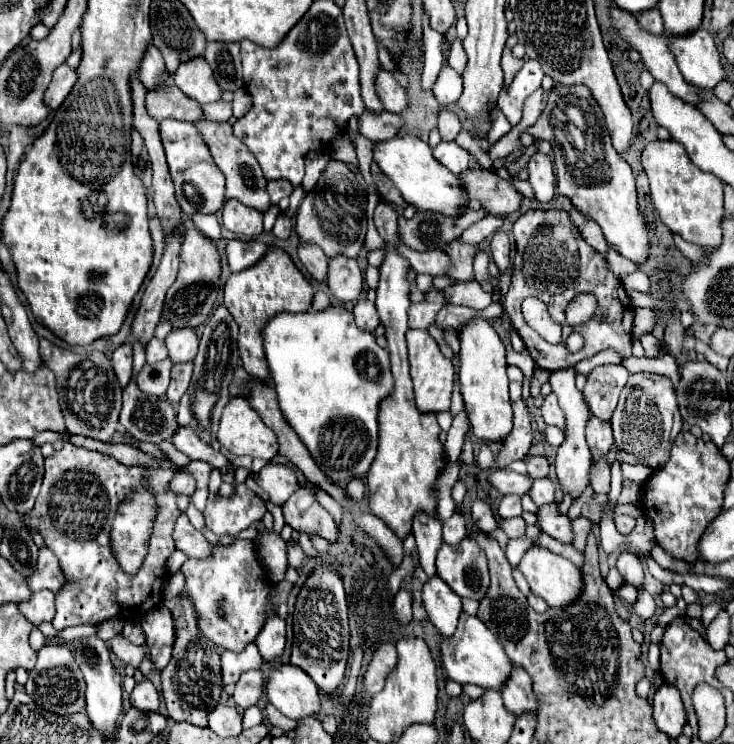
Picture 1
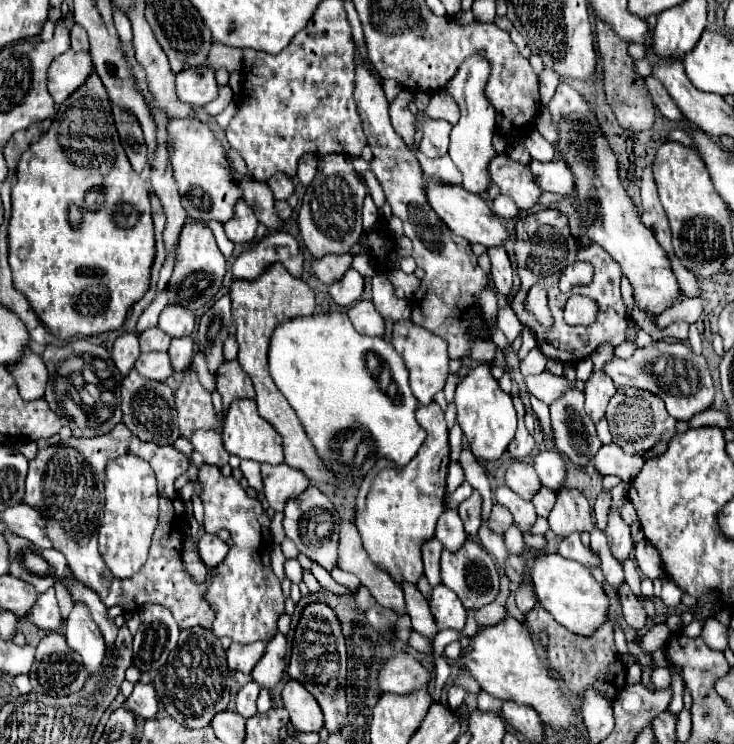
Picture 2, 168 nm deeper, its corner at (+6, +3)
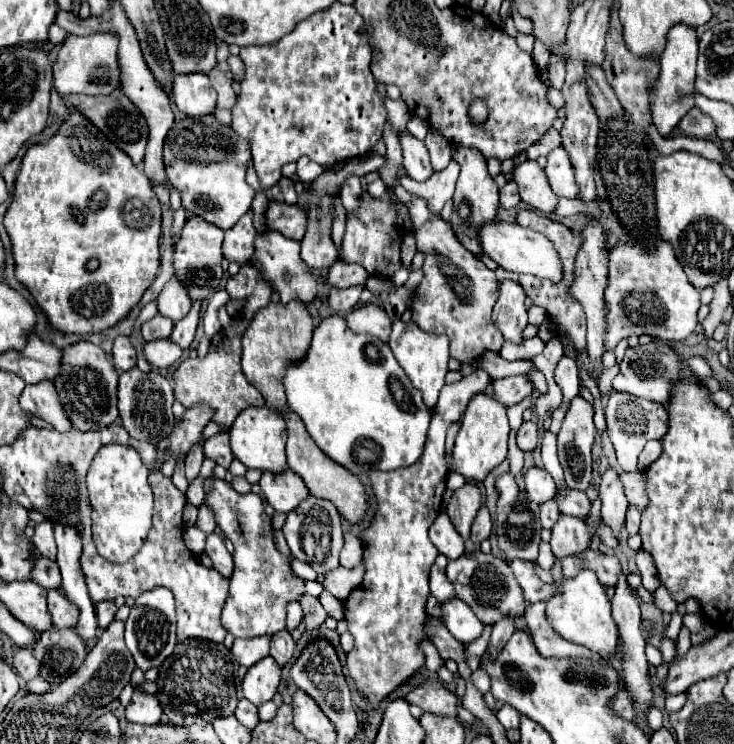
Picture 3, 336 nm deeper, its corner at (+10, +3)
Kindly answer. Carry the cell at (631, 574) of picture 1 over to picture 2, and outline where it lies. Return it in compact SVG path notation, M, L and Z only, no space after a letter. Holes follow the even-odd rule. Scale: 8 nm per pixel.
M618 512L608 514L608 526L606 526L606 536L608 536L608 546L612 556L618 562L624 562L630 558L634 542L630 538L630 526L620 518Z

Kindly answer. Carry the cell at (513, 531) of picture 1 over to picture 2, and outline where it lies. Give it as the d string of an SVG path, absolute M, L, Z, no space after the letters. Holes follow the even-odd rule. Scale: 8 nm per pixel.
M494 504L492 514L490 514L490 520L488 520L490 530L492 530L492 532L496 532L496 534L504 534L504 532L512 526L512 522L514 522L514 520L512 520L510 510L506 510L504 506Z

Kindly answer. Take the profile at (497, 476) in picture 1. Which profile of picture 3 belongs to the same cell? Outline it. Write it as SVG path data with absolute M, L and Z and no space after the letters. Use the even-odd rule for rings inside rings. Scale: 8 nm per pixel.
M530 468L524 474L524 488L526 496L538 504L544 504L556 496L556 484L544 468Z

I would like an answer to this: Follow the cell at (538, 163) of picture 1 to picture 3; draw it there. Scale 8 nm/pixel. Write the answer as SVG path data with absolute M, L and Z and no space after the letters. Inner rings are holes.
M562 146L556 148L548 156L546 176L548 176L548 182L550 182L556 196L564 196L564 198L576 198L578 196L578 184L574 178L574 168L572 168L572 162L570 162L570 158Z

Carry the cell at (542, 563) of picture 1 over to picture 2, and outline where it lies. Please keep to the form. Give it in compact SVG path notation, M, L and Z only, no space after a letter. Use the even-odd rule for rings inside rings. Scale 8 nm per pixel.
M540 552L528 558L528 568L538 594L538 602L554 616L558 624L578 634L592 634L594 628L604 622L608 612L608 598L602 590L602 584L592 578L586 566L576 560L566 560L560 554Z

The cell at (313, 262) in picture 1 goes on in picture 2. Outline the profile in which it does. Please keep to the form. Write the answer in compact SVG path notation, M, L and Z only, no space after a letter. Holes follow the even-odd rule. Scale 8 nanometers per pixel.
M326 254L322 258L312 260L310 272L316 280L320 280L322 284L332 284L338 278L342 278L342 274L350 268L352 264L352 256L350 254L342 254L342 256L334 256L334 254Z

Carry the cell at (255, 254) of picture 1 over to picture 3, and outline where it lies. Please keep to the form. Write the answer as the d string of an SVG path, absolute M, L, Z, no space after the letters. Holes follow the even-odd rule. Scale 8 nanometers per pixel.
M274 230L260 234L256 236L256 254L254 254L252 264L262 270L266 282L274 284L274 288L278 290L282 298L282 304L288 304L290 300L300 300L300 302L310 304L316 298L318 282L316 282L316 276L310 272L310 268L300 258L300 242L290 240Z

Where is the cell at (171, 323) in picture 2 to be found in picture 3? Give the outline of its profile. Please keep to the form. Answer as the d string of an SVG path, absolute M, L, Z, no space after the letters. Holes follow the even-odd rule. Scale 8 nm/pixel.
M172 278L170 282L166 282L166 286L162 288L156 302L158 302L160 314L174 320L174 322L178 318L184 318L186 310L190 310L190 306L192 306L192 300L190 300L188 292L178 278Z

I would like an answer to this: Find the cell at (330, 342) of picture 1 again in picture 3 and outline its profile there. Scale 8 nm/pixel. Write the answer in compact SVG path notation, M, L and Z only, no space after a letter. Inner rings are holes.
M332 314L324 318L314 330L314 338L310 350L302 362L288 366L284 374L284 388L288 396L288 404L302 418L312 440L328 454L332 460L342 466L356 468L354 472L362 472L358 462L372 462L372 470L396 470L400 466L414 464L422 452L430 426L430 408L422 402L422 394L412 386L404 370L394 360L394 354L388 344L374 338L372 334L352 332L340 314ZM366 344L374 344L380 352L382 362L370 362L364 354ZM390 380L398 380L398 386L390 386ZM366 452L366 460L364 460Z

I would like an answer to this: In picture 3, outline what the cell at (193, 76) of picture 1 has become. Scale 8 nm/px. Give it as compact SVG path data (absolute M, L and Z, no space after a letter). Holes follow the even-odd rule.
M180 74L174 80L174 102L186 116L206 116L216 108L216 90L206 74Z

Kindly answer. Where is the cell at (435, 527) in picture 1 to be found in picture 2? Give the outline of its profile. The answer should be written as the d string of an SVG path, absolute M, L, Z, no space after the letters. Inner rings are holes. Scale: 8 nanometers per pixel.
M430 538L430 540L426 540L426 542L422 544L424 574L426 574L428 582L430 582L430 586L440 584L440 574L438 574L440 566L438 566L438 562L440 562L440 554L442 554L442 550L444 550L444 548L442 548L442 544L440 544L436 538Z

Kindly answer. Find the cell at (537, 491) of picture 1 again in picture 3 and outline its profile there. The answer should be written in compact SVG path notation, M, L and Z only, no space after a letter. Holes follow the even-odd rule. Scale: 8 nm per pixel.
M550 500L550 502L546 502L546 504L540 506L540 522L542 522L544 528L552 530L552 526L554 526L556 520L558 520L558 516L560 516L560 508L558 508L556 502Z

